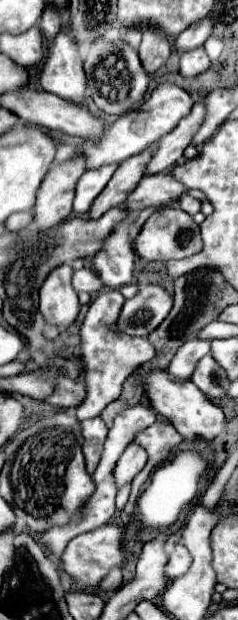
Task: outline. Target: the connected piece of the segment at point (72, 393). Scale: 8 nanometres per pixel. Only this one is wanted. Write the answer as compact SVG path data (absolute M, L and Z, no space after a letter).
M62 377L62 383L58 383L58 391L46 399L48 403L58 403L62 407L78 407L82 399L86 397L86 387L82 383L74 383L68 377Z

